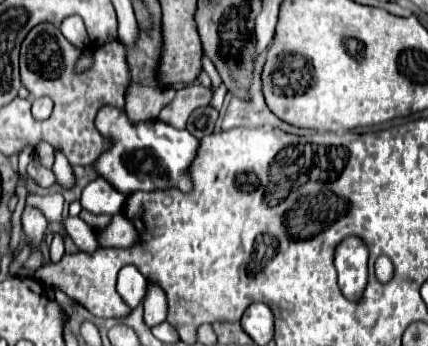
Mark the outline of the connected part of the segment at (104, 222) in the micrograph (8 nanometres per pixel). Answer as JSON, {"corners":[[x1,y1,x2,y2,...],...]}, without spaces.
{"corners":[[81,211,81,215,79,215,95,233,101,233,109,223,111,223,111,219,113,217,109,217,109,215,93,215,93,213,89,213,89,211]]}

